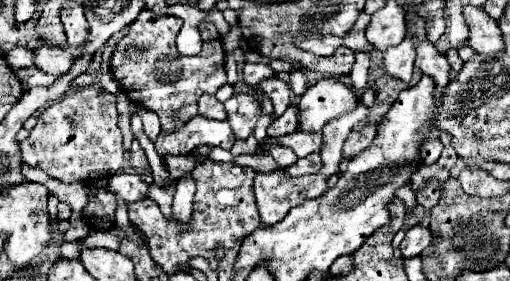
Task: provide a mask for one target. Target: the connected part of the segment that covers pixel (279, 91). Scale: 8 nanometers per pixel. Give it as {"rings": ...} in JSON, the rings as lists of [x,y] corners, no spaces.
{"rings":[[[272,77],[272,79],[266,79],[264,83],[260,83],[260,89],[272,99],[274,115],[280,117],[290,105],[290,87],[282,79]]]}

